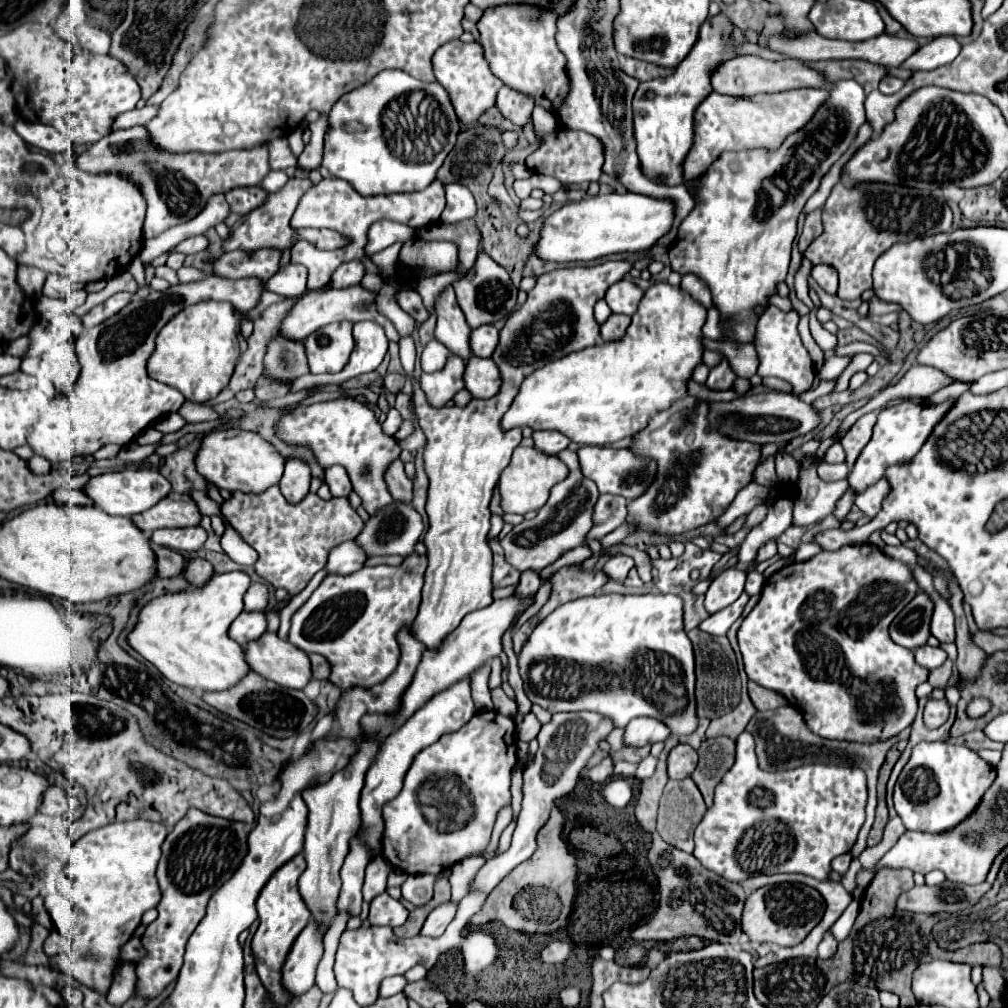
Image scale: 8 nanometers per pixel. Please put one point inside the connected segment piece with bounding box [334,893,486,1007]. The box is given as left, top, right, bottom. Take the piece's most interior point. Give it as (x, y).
(365, 956)

